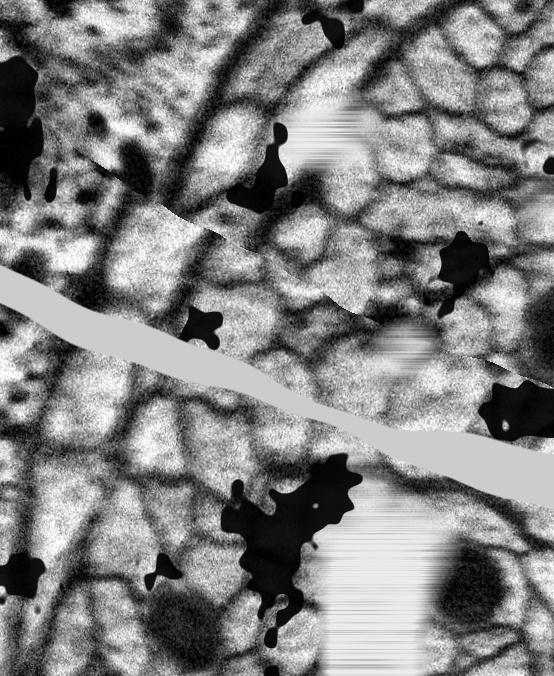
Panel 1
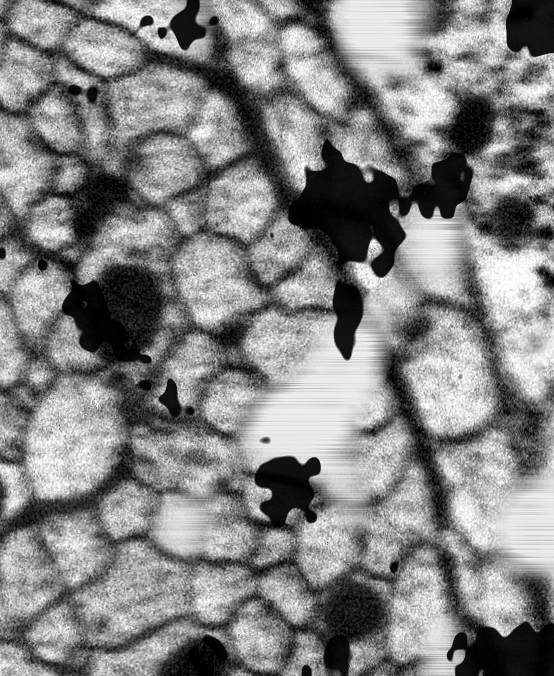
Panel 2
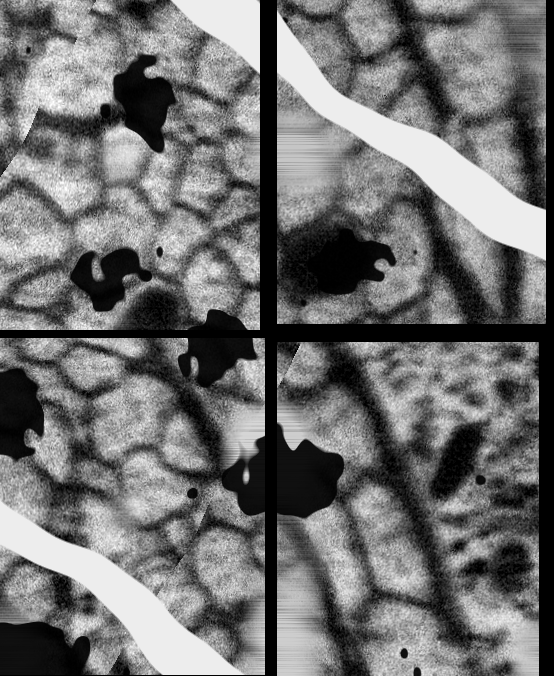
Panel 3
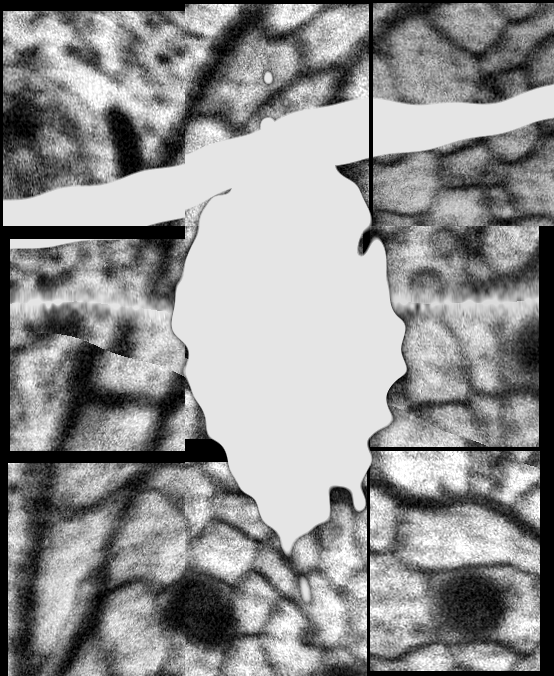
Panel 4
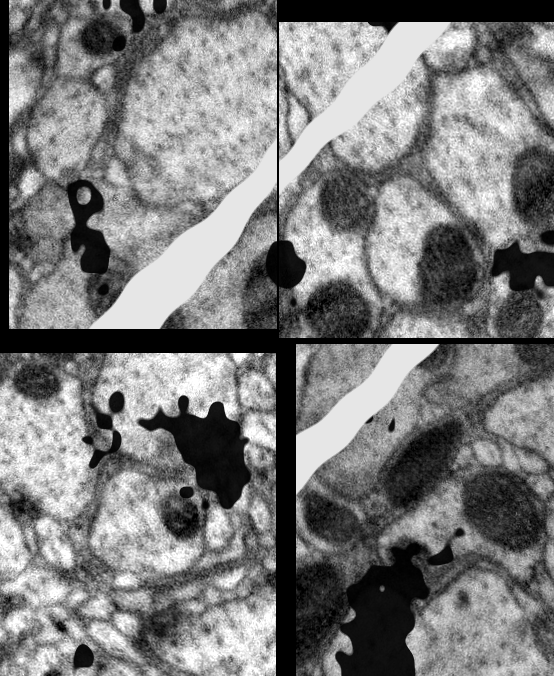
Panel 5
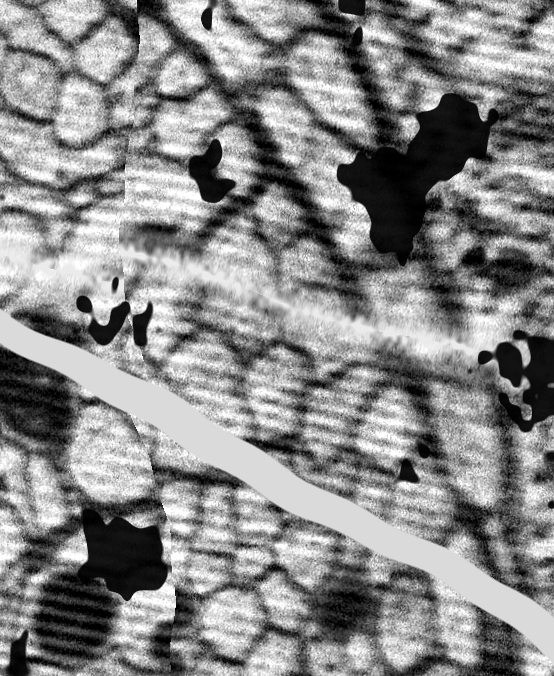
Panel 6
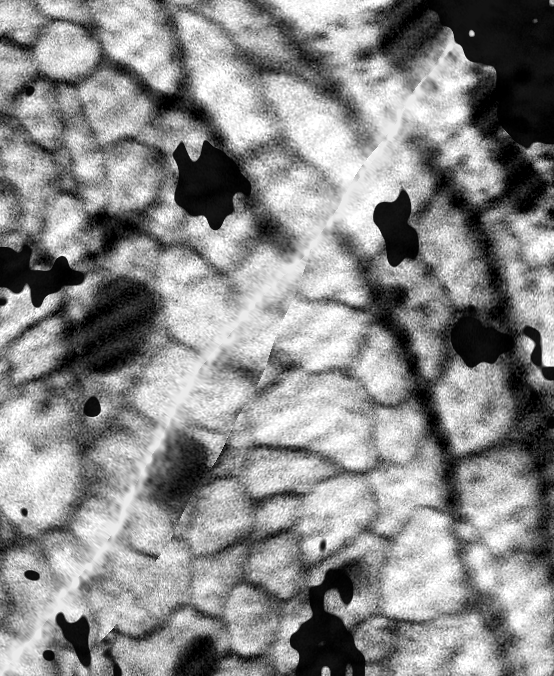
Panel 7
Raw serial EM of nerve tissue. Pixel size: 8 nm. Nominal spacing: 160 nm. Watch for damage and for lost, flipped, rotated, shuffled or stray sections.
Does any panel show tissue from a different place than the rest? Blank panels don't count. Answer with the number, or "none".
5

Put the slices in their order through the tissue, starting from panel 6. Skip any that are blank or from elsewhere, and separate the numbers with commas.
6, 1, 4, 3, 2, 7

